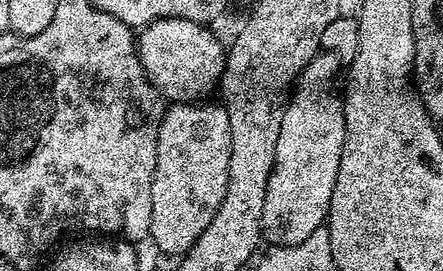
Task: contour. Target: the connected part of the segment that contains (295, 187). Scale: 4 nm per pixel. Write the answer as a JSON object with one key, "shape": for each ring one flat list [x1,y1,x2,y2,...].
{"shape":[[320,53,302,72,302,83,286,103,283,125,280,127,279,141,276,146,276,160,271,178,268,180,267,196,264,198,262,237,272,247,284,248,298,246,311,234,324,225,328,219,331,194,334,193,335,178,338,177,339,162,342,160,342,148,345,145,345,113,330,82,339,69,339,61,329,53]]}

